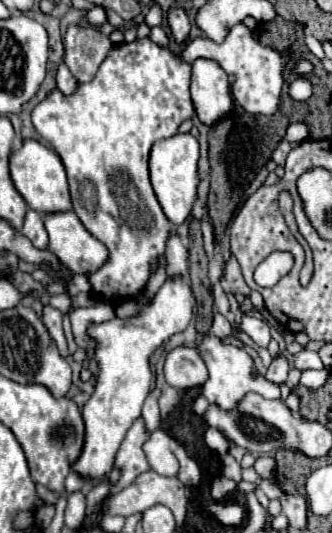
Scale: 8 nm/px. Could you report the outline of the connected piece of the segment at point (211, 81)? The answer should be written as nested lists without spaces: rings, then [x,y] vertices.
[[[196,59],[192,65],[192,101],[202,123],[214,125],[232,111],[226,71],[214,59]]]

